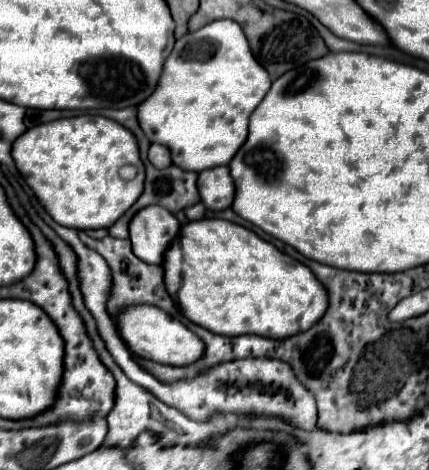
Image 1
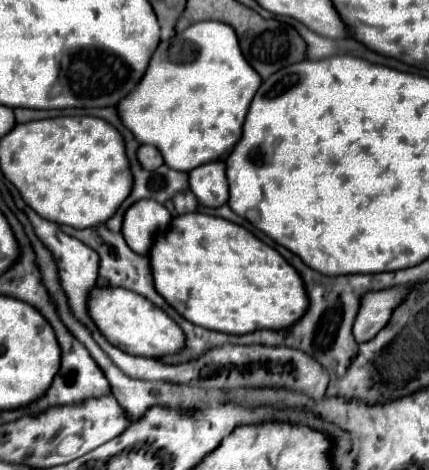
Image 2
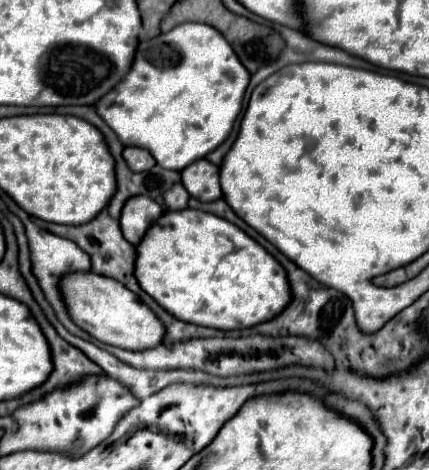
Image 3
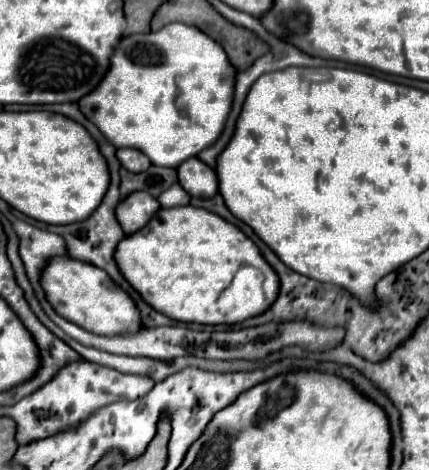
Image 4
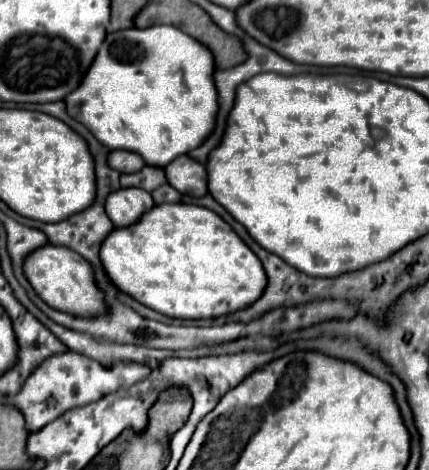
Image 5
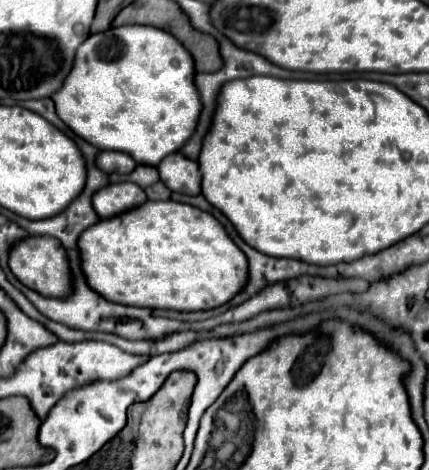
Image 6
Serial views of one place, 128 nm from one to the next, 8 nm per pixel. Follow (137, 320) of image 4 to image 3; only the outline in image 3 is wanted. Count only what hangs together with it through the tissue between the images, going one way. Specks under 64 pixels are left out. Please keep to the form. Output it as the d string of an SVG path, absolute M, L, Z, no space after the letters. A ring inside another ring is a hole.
M94 272L68 274L64 282L60 282L60 290L74 322L96 340L132 352L156 348L162 344L164 324L160 324L160 318L118 280L108 280L106 276L96 276Z

